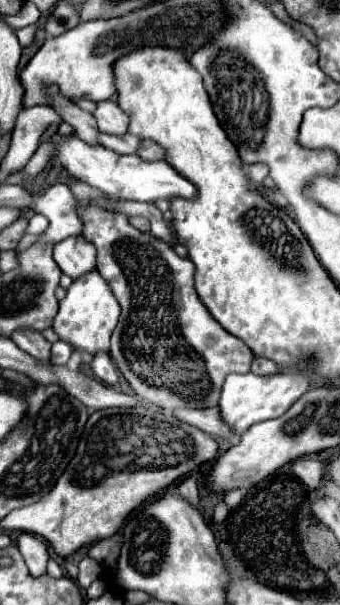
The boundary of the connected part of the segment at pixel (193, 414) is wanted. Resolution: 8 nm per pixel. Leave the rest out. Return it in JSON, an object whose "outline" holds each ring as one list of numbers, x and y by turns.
{"outline":[[209,407,209,409,175,409,171,413,179,421,187,421,189,425,195,425,197,429,203,429,205,433,217,437,217,439,233,439,233,435,225,429,221,417,219,417,219,407]]}

